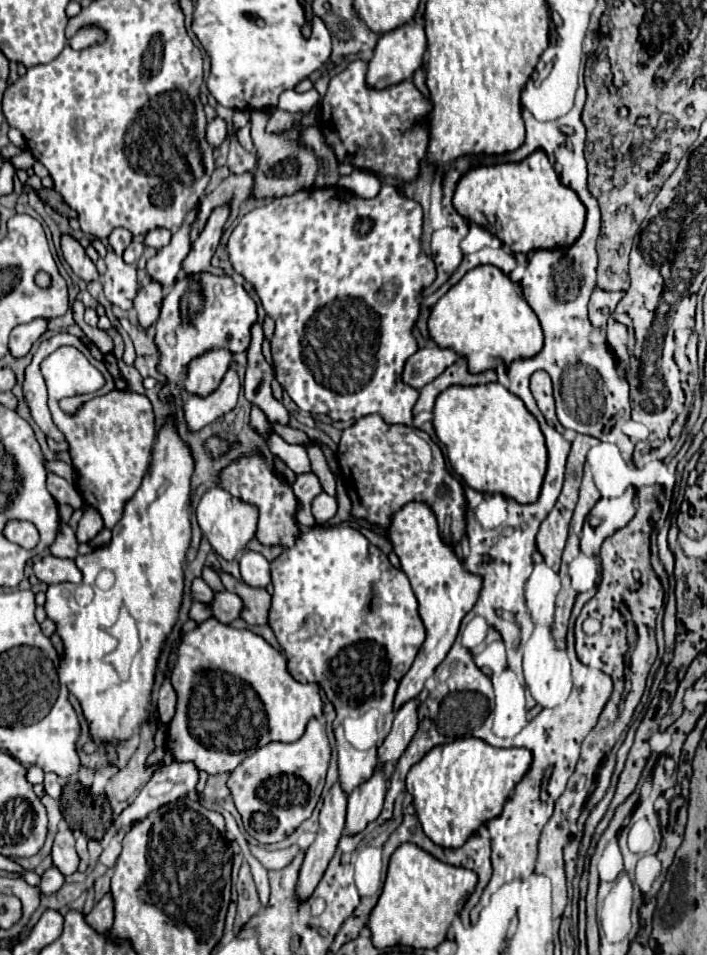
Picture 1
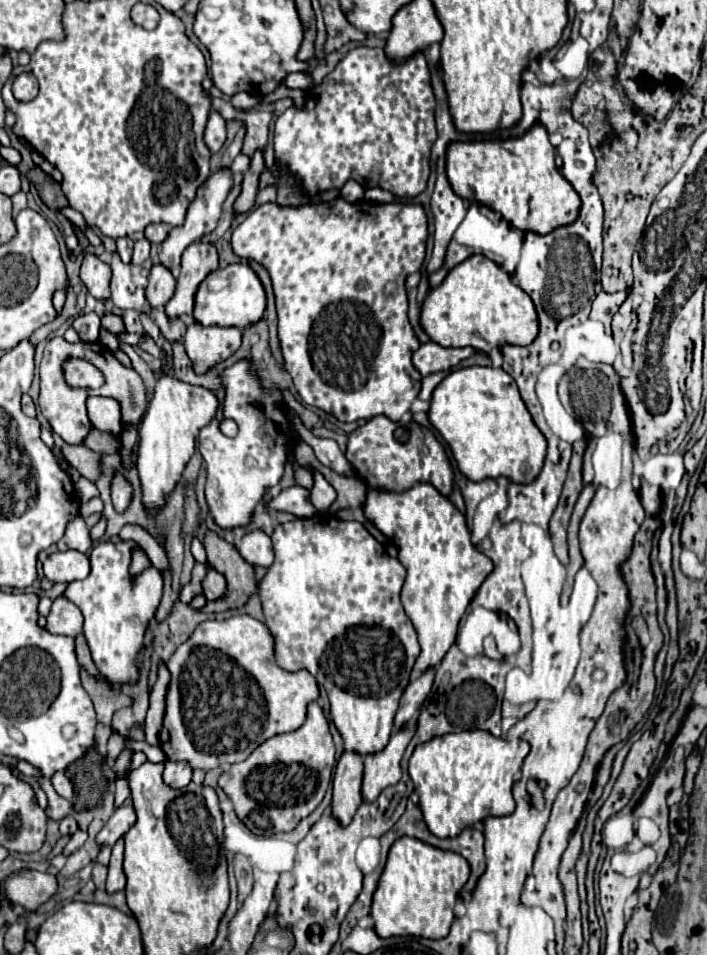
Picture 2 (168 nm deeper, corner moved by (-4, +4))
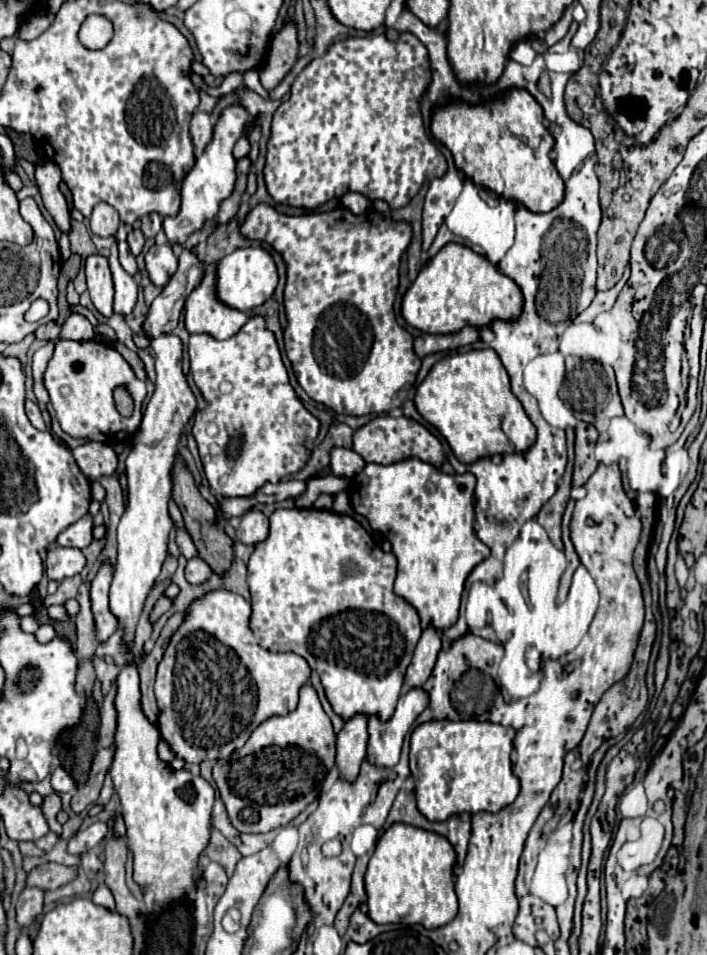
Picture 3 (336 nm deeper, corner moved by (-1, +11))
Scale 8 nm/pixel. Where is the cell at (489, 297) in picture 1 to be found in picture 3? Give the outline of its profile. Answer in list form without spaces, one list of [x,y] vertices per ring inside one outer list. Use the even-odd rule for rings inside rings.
[[[448,243],[420,269],[418,277],[412,281],[412,285],[402,297],[400,311],[408,325],[424,333],[456,333],[464,325],[472,325],[480,329],[482,325],[490,325],[496,319],[516,319],[520,315],[522,301],[524,299],[518,285],[506,275],[502,275],[486,257],[474,253],[470,247]]]

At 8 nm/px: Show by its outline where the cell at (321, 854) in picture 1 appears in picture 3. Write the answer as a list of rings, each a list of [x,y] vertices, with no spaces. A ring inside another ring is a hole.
[[[354,715],[346,721],[344,729],[338,733],[336,739],[336,763],[340,769],[340,775],[348,781],[354,781],[360,769],[360,763],[366,757],[368,747],[368,717],[366,715]]]

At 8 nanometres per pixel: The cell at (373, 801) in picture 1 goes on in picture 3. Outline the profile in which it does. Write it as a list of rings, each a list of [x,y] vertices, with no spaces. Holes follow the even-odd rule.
[[[422,687],[406,689],[396,705],[394,715],[382,721],[378,715],[368,719],[368,759],[380,767],[394,767],[400,759],[402,743],[416,717],[428,707],[428,693]]]

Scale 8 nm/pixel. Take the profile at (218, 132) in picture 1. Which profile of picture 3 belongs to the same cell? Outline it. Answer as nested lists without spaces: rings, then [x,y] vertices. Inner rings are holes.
[[[196,111],[190,119],[190,137],[196,149],[196,155],[200,155],[206,149],[206,145],[212,141],[212,131],[214,131],[214,125],[212,125],[210,115]]]

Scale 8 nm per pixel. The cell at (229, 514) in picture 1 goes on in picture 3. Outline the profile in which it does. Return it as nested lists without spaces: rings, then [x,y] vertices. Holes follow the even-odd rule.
[[[252,315],[246,325],[226,341],[212,339],[212,335],[204,333],[190,335],[188,353],[192,379],[208,403],[204,411],[196,413],[192,435],[198,443],[212,493],[216,497],[248,497],[254,495],[266,481],[278,483],[280,479],[304,469],[320,433],[320,421],[302,405],[290,385],[276,337],[270,329],[266,329],[266,319],[262,315]],[[212,427],[216,427],[216,433],[206,433]]]

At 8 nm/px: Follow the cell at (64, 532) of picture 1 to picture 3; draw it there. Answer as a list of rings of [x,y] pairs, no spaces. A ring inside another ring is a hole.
[[[84,515],[80,521],[70,525],[58,535],[58,545],[84,549],[92,543],[92,515]]]

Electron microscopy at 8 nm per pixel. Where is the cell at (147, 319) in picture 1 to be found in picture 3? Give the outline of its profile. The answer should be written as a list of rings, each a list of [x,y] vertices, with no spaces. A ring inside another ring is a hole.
[[[154,245],[146,253],[146,271],[154,285],[164,287],[178,267],[178,257],[172,251],[172,245]]]

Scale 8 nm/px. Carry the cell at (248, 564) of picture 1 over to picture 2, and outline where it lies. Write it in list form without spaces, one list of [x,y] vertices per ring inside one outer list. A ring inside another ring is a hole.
[[[253,530],[249,534],[243,536],[241,546],[239,546],[239,554],[245,558],[245,562],[249,562],[251,566],[261,566],[261,568],[269,568],[273,562],[273,546],[271,546],[271,538],[261,532],[261,530]]]

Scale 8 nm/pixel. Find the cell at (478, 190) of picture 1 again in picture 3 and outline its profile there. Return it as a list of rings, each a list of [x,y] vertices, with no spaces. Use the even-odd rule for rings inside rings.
[[[508,89],[500,99],[478,105],[464,101],[438,105],[432,109],[430,131],[450,149],[456,167],[494,195],[518,201],[534,213],[552,211],[562,203],[564,181],[550,159],[554,139],[544,127],[542,107],[528,91]]]

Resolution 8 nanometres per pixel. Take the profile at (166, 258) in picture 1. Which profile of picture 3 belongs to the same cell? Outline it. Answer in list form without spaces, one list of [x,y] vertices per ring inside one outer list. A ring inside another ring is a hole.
[[[240,103],[224,107],[220,117],[216,119],[212,141],[208,143],[204,153],[196,159],[194,169],[186,175],[186,179],[182,183],[182,189],[180,189],[182,207],[180,207],[178,215],[164,217],[162,225],[164,225],[164,231],[166,231],[170,243],[182,243],[188,239],[188,235],[192,235],[194,231],[200,231],[208,219],[216,217],[220,203],[232,193],[234,181],[236,181],[236,159],[232,155],[232,149],[234,149],[236,141],[242,137],[242,129],[248,123],[248,119],[250,119],[250,113]]]

